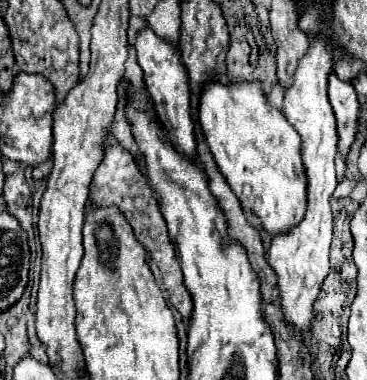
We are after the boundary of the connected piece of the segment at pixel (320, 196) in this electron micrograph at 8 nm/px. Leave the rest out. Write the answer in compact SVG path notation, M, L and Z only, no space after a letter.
M310 33L310 47L306 55L298 61L298 69L294 73L292 85L284 93L282 115L302 137L302 159L308 175L308 209L298 227L288 233L282 233L272 239L268 265L274 269L280 291L280 307L284 313L284 323L290 325L296 333L306 333L310 329L310 321L314 317L312 305L320 293L322 281L330 273L330 241L332 241L332 211L330 197L336 189L336 119L332 107L328 103L328 77L332 73L332 51L328 49L328 35Z

